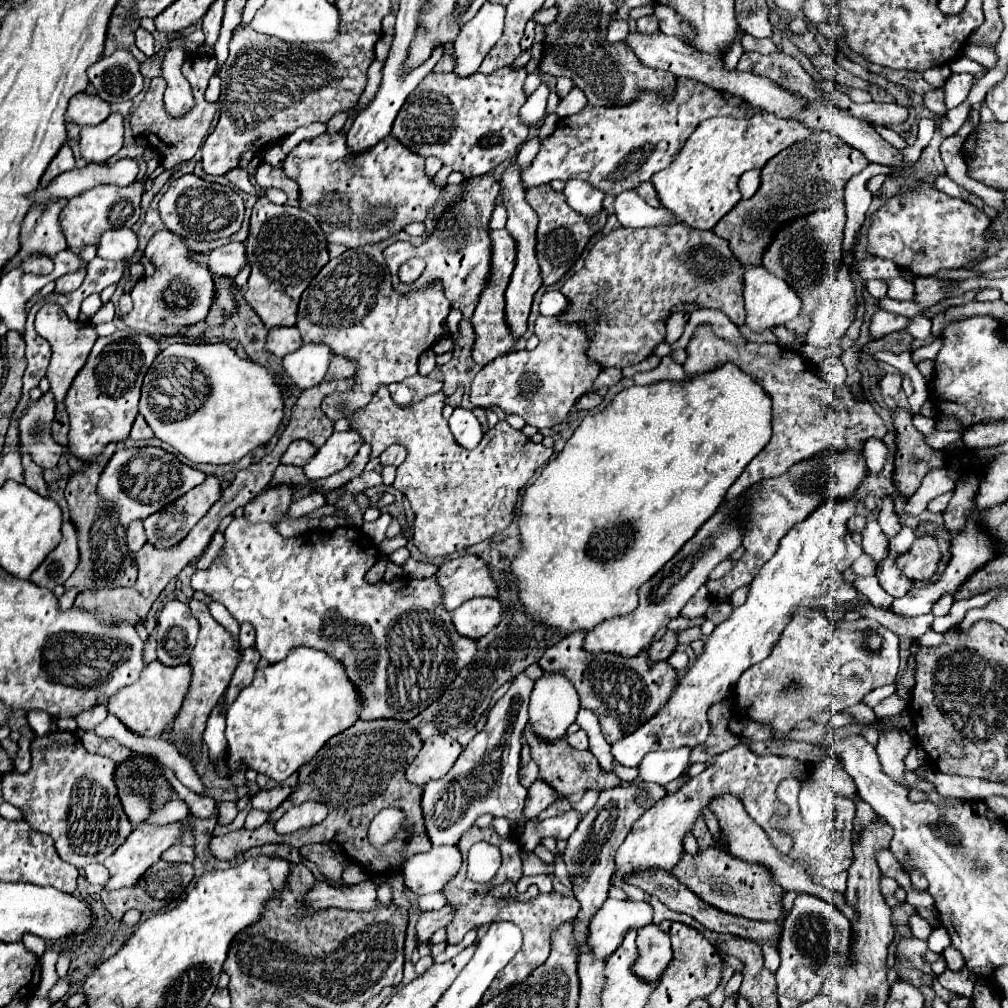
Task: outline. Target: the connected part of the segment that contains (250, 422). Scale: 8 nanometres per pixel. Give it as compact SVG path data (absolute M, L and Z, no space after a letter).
M175 342L175 344L169 344L163 352L159 352L157 358L153 360L153 364L151 364L151 368L149 368L149 372L143 380L139 414L145 418L145 422L149 424L149 428L155 432L155 436L159 440L173 446L189 462L193 462L193 464L233 464L233 462L241 460L245 454L249 454L253 448L267 444L269 438L277 432L277 428L281 424L281 418L283 418L283 396L281 396L279 386L275 384L275 380L271 378L271 374L263 366L259 366L251 360L239 358L227 344L179 344L179 342Z

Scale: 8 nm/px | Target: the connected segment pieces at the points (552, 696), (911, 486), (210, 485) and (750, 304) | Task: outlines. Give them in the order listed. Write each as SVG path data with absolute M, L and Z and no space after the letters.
M547 672L543 678L535 682L533 694L531 694L531 704L529 704L529 728L531 732L545 740L545 742L557 742L565 736L567 728L575 722L579 712L579 696L563 676L555 676L555 672Z
M897 408L891 418L895 424L897 444L893 484L901 498L911 498L929 470L945 466L945 458L943 452L937 452L923 442L921 432L911 424L909 412Z
M209 476L201 486L193 488L191 492L187 492L187 496L181 496L179 500L175 500L175 504L167 506L163 512L155 512L155 514L151 514L149 518L143 520L143 528L145 528L145 534L147 534L147 542L153 544L155 548L163 548L163 550L173 548L209 512L209 508L215 504L215 500L219 500L219 496L221 496L219 480L215 476Z
M745 266L745 326L751 332L763 332L793 320L799 314L799 296L787 288L785 280L771 276L763 266Z

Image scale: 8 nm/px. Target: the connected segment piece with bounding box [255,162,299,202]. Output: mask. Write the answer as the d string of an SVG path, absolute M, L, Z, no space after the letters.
M263 162L261 168L257 170L257 180L255 182L261 188L279 188L279 190L283 190L291 202L299 200L299 186L297 186L297 182L287 178L281 168L273 168L267 162Z

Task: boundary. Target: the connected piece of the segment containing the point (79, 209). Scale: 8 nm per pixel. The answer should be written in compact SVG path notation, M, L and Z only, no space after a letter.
M133 182L125 188L113 184L101 184L69 200L69 204L61 212L61 228L67 238L69 250L79 252L79 248L85 248L87 244L97 244L99 236L111 228L123 228L123 226L131 228L141 216L141 194L143 194L141 182Z

